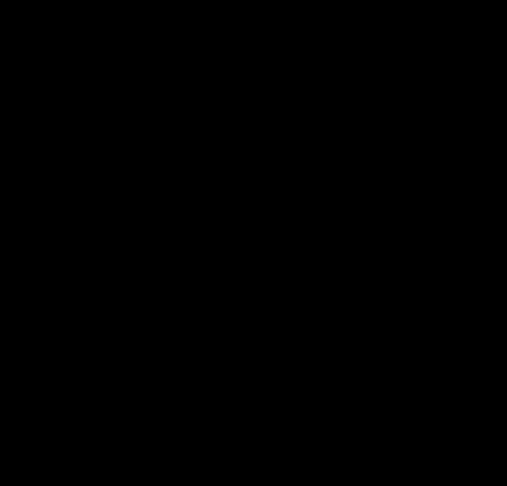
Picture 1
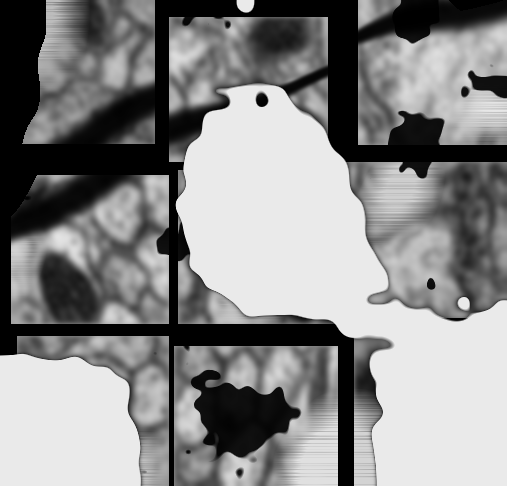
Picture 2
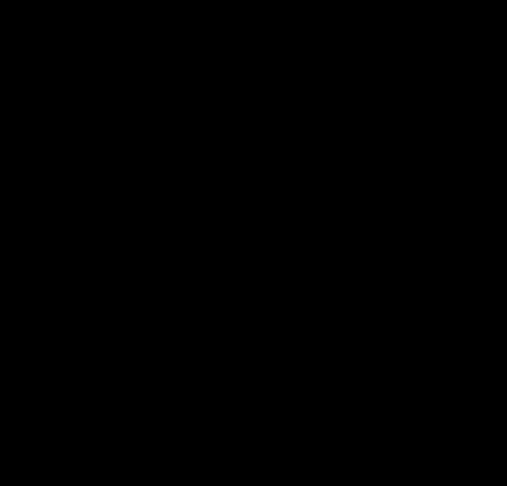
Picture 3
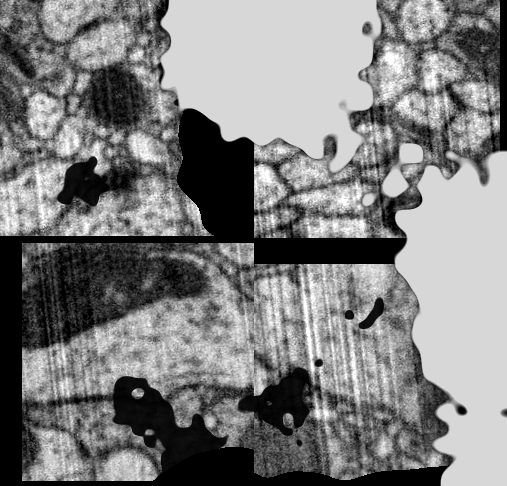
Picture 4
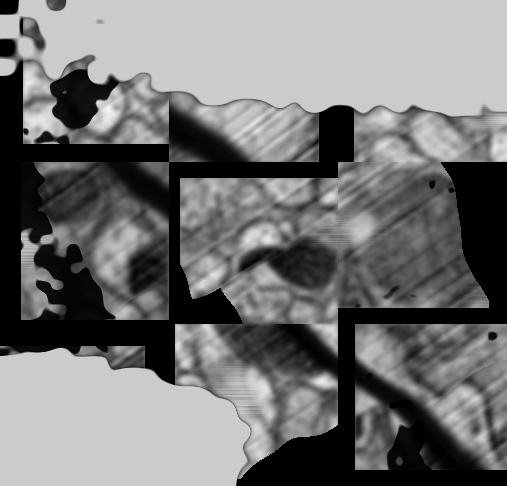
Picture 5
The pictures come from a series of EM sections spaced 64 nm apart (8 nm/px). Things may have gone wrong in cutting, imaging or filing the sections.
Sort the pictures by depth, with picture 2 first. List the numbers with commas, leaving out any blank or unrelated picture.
2, 5, 4

